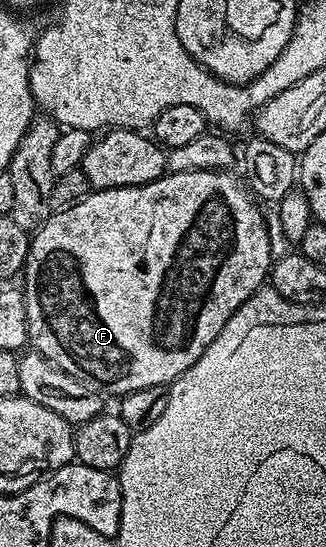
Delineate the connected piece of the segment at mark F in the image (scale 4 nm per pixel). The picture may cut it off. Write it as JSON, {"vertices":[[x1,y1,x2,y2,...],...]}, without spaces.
{"vertices":[[203,169,178,173,169,171,164,177,146,185,91,191,79,203,75,203,75,207,56,210,32,234,29,254,25,260,23,292,27,307,28,344,51,363,55,363,55,367,67,371,67,375,79,379,102,395,124,395,131,391,143,391,143,387,172,385,175,378,190,369,195,359,199,359,199,355,203,355,203,351,215,343,215,335,223,331,223,323,227,323,227,319,231,319,231,315,235,315,235,311,239,311,239,307,243,307,243,303,247,303,247,299,251,299,251,295,255,295,255,291,266,284,274,262,266,214,261,211,262,206,254,200,248,188,238,178,237,182,232,175,229,171]]}

